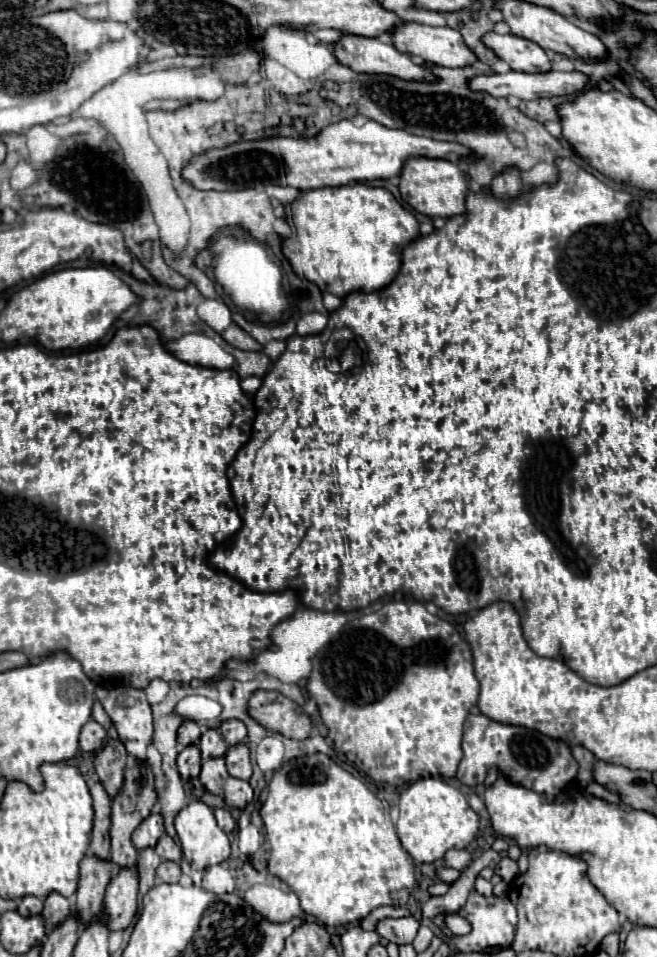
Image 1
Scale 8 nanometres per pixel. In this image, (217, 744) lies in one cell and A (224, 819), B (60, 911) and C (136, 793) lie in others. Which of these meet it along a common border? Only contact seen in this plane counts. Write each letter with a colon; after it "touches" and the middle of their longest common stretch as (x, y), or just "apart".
A: apart
B: apart
C: apart

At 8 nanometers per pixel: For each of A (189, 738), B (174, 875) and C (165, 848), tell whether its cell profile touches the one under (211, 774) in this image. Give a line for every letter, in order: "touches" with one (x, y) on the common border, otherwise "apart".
A: apart
B: apart
C: apart

